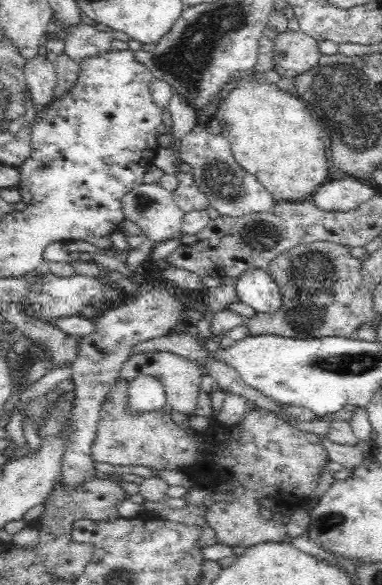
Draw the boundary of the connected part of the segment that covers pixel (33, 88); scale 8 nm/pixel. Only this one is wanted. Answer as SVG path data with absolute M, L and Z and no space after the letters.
M37 55L27 61L24 68L30 100L35 108L45 106L54 94L57 84L56 68L45 55Z

